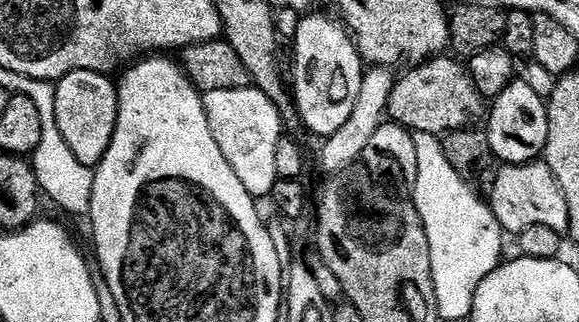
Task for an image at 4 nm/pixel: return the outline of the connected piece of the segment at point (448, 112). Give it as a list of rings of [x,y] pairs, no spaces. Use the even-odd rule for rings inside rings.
[[[433,57],[412,67],[397,78],[388,94],[387,118],[410,132],[421,131],[437,137],[449,132],[471,128],[486,111],[486,100],[472,80],[469,68],[456,59]],[[485,106],[485,107],[484,107]],[[481,114],[481,115],[480,115]]]

